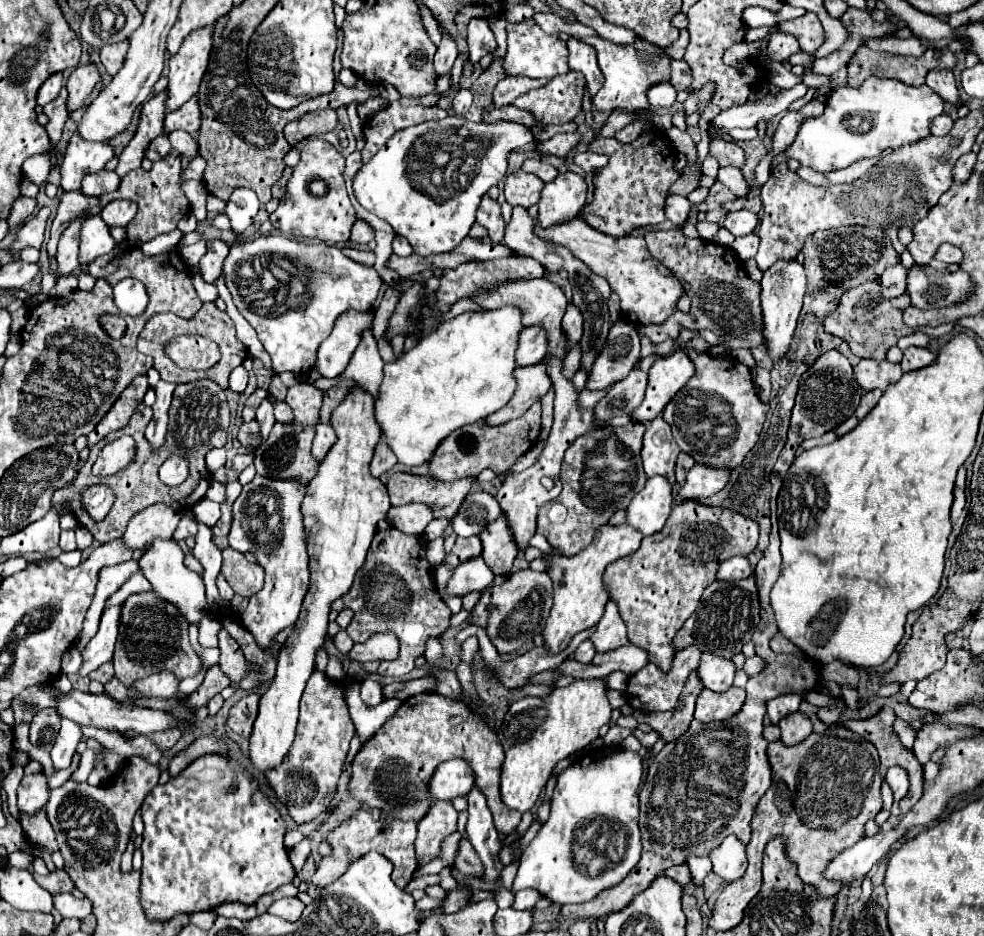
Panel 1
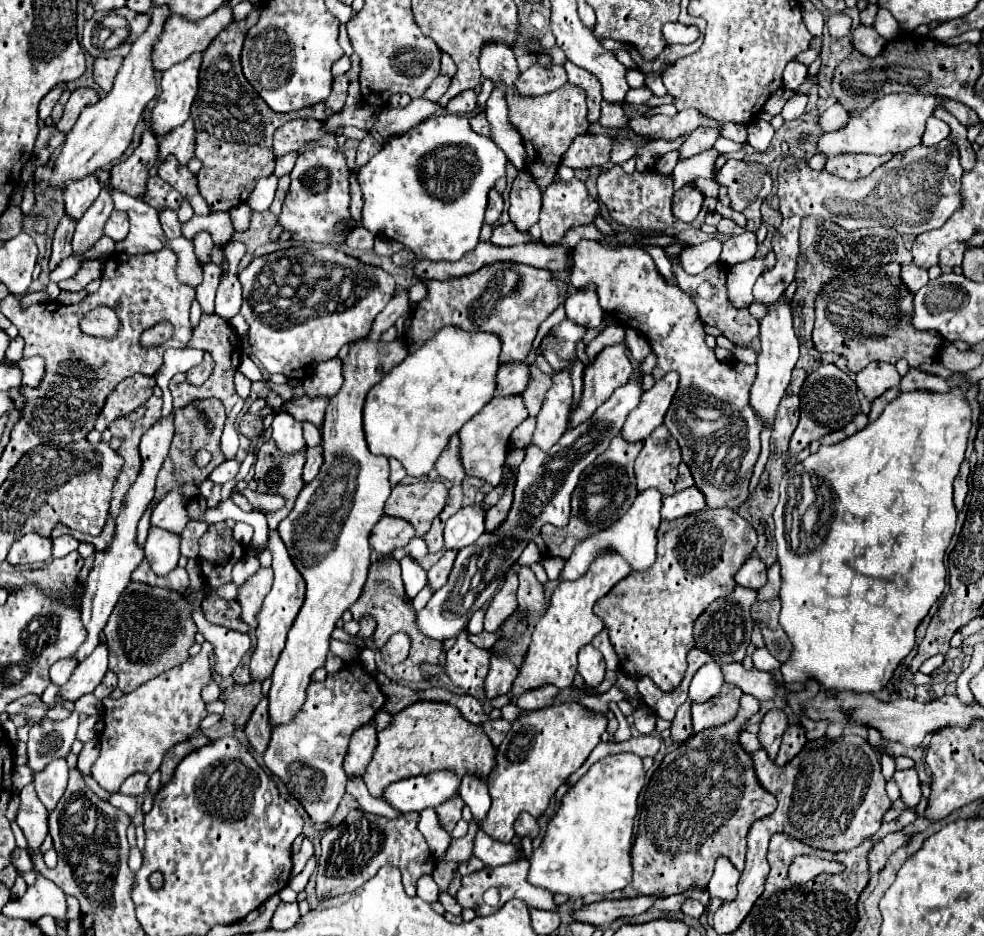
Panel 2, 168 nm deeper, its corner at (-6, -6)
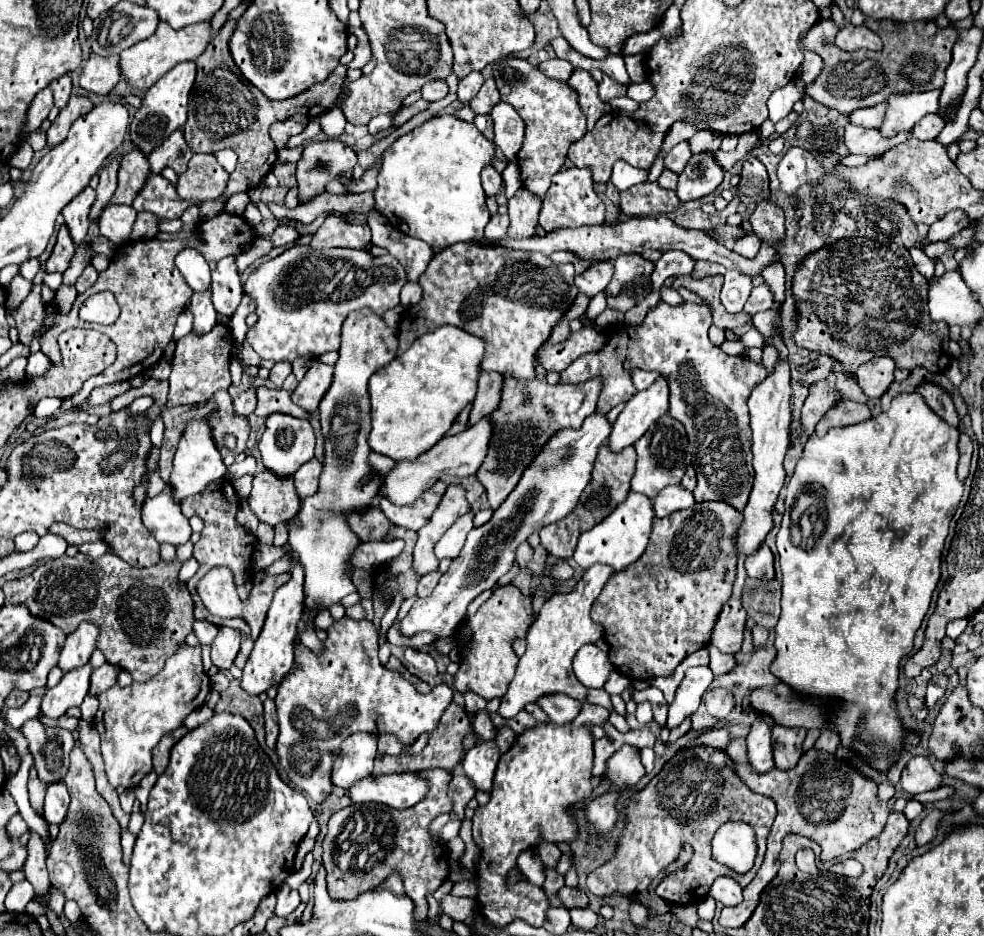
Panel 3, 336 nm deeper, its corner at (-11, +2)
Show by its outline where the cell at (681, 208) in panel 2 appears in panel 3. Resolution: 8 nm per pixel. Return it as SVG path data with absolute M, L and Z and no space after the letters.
M699 153L689 159L685 171L679 175L675 191L677 197L683 203L687 203L713 193L721 181L723 181L723 169L715 163L713 153Z

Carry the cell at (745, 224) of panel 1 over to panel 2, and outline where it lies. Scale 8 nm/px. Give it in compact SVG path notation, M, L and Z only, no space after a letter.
M744 231L736 237L730 237L722 245L720 263L724 263L726 267L732 267L736 263L744 263L746 259L752 259L756 255L756 249L758 249L756 235L752 231Z

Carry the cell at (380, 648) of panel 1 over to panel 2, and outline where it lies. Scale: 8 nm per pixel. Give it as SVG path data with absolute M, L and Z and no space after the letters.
M398 631L396 635L392 635L388 639L388 643L380 649L380 653L382 653L382 657L384 657L386 663L396 665L396 663L402 663L408 657L410 645L412 645L410 637L404 631Z

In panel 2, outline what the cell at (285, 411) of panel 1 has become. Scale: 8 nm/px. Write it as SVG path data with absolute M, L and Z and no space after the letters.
M278 413L272 419L272 441L284 455L302 451L306 447L302 437L302 423L296 423L296 419L290 419L290 415Z

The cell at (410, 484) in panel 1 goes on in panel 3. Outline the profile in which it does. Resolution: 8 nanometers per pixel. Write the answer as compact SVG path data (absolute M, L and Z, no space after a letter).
M437 481L429 491L425 491L421 495L421 499L417 499L413 505L395 505L389 499L379 501L379 507L383 509L383 513L387 515L387 519L399 527L405 529L413 529L419 531L433 515L433 511L437 509L443 493L445 493L447 485L443 481Z

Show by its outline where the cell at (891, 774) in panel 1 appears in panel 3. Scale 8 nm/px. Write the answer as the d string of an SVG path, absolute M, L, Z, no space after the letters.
M915 755L905 765L899 783L901 783L903 791L907 791L909 795L917 795L917 793L941 787L941 775L933 769L929 757Z

